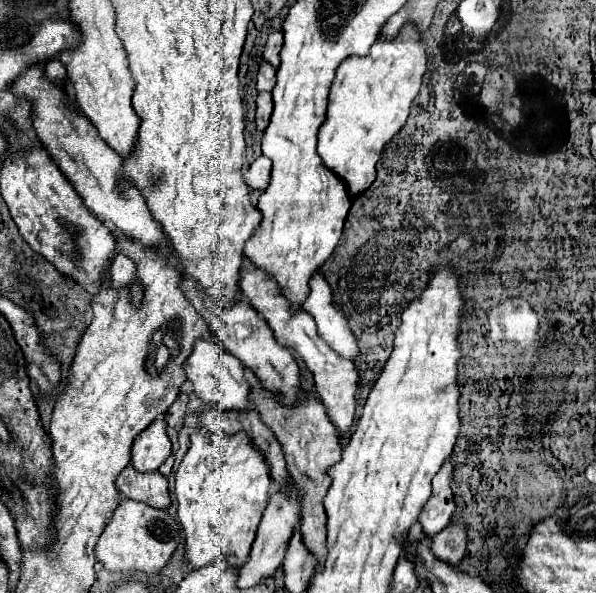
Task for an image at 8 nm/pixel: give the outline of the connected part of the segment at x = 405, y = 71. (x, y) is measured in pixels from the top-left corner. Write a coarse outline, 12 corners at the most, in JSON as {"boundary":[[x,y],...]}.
{"boundary":[[414,22],[346,58],[318,132],[350,196],[376,180],[428,70]]}

